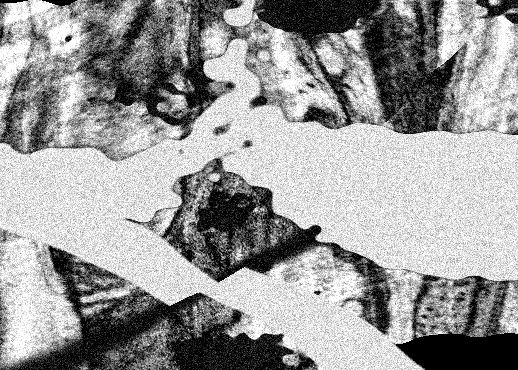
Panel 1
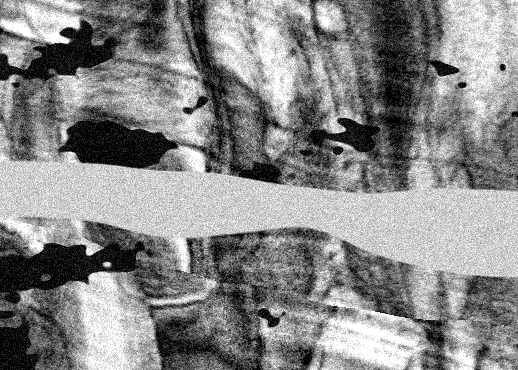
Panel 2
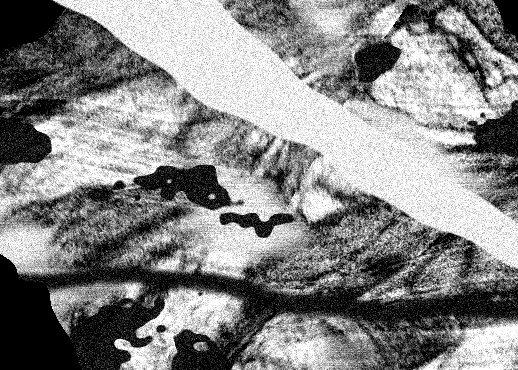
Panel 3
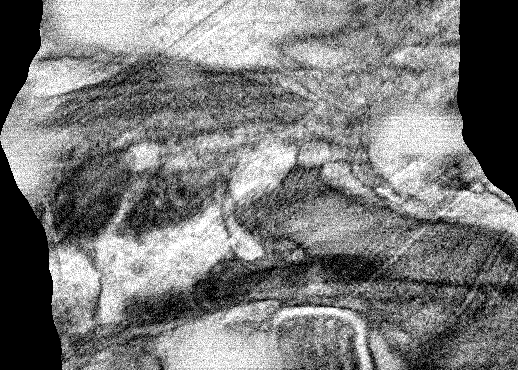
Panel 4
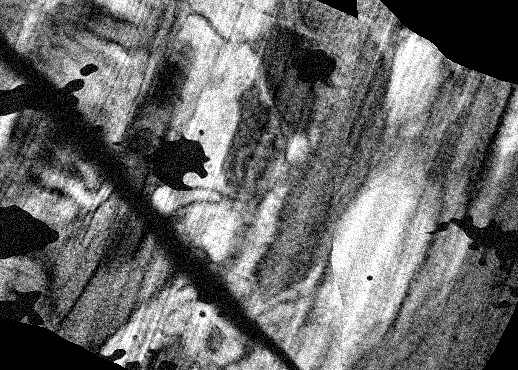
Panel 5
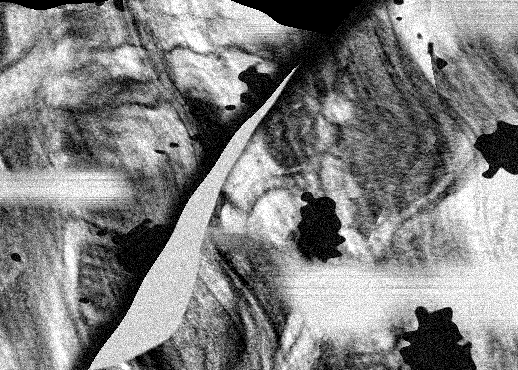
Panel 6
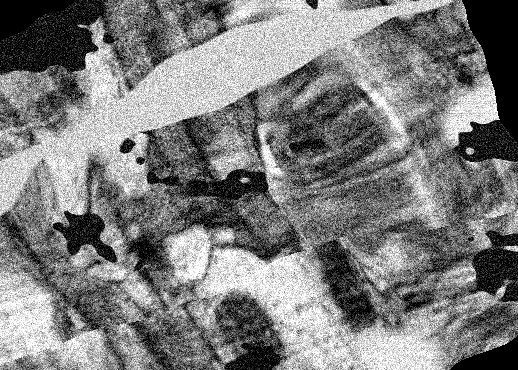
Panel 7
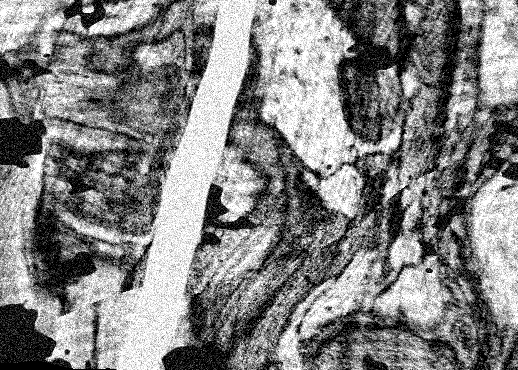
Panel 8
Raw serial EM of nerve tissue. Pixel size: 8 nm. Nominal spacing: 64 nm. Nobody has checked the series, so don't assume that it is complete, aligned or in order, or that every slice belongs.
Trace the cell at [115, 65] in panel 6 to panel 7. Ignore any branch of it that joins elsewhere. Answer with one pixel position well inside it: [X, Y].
[418, 324]

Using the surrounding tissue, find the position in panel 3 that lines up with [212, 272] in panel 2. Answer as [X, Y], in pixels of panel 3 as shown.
[368, 293]

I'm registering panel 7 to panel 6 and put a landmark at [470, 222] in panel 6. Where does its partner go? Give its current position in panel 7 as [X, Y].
[13, 300]

